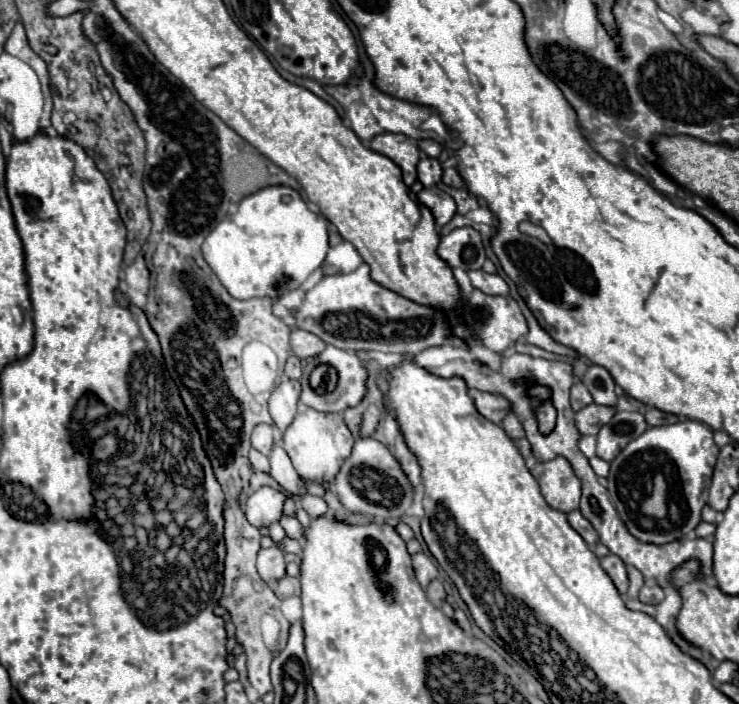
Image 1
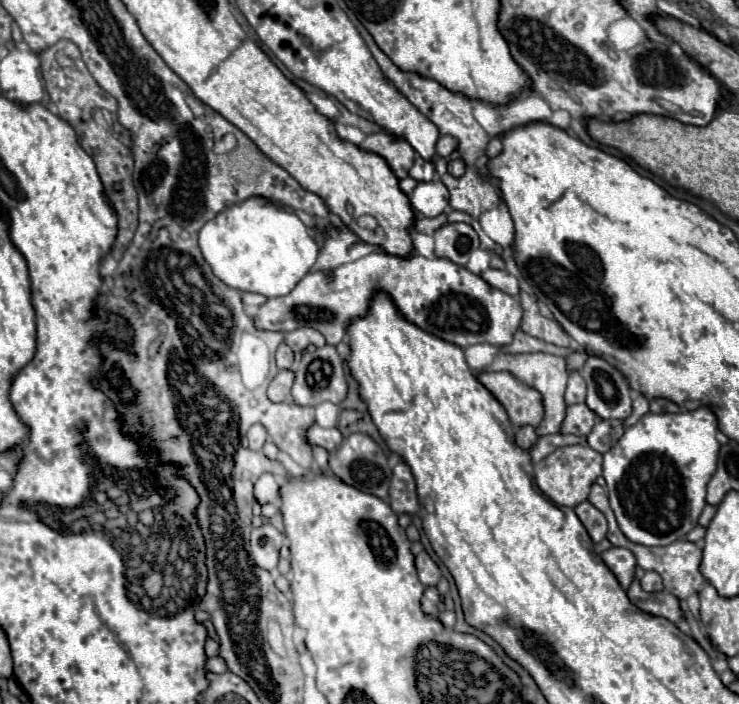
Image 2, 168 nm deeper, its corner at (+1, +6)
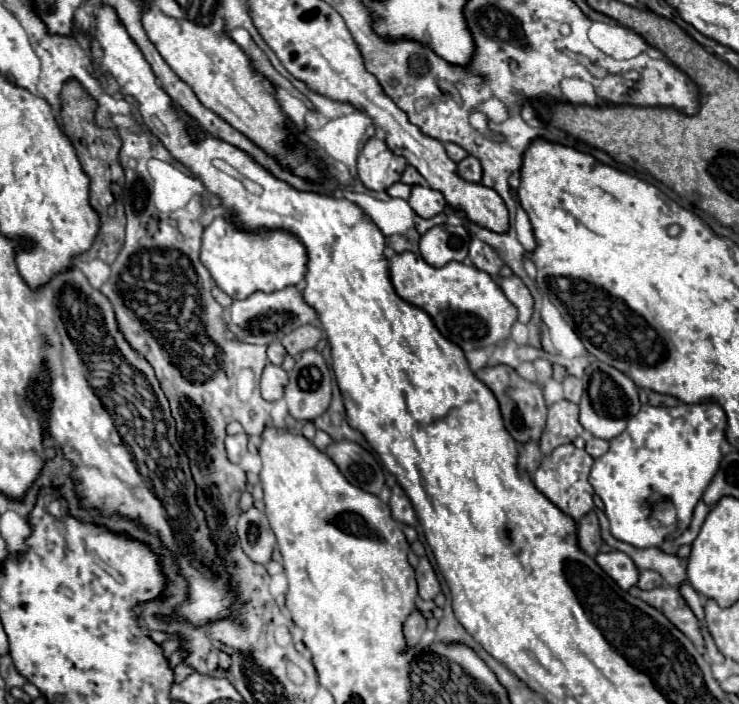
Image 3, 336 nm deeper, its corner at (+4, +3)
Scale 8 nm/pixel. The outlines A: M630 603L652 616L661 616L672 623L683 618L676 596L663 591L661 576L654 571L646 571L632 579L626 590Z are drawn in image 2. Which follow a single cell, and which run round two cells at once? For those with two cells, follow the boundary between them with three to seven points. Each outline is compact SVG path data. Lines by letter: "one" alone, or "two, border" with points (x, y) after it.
A: two, border (640, 576), (638, 583), (645, 591), (662, 591)

